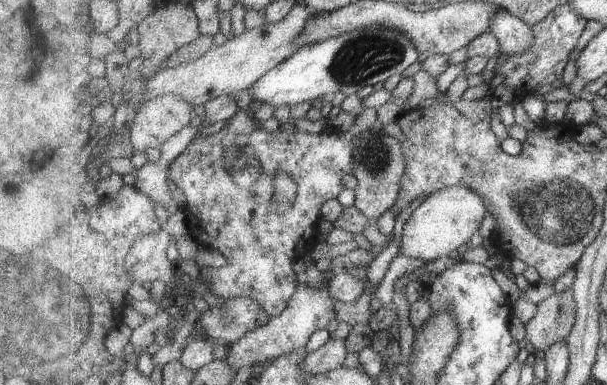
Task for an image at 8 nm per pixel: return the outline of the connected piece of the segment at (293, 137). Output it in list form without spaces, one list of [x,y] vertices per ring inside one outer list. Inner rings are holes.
[[[241,106],[239,113],[219,133],[198,137],[189,144],[179,159],[171,166],[171,181],[182,190],[187,199],[184,207],[188,231],[200,247],[218,250],[228,260],[225,267],[217,270],[202,270],[202,279],[208,283],[210,292],[222,301],[235,298],[254,299],[268,316],[281,315],[299,288],[299,278],[294,273],[294,263],[303,260],[322,239],[319,233],[320,209],[326,201],[338,197],[344,191],[344,177],[353,174],[357,160],[354,156],[358,139],[378,126],[376,108],[367,108],[364,115],[350,131],[330,133],[302,133],[293,129],[278,129],[268,133],[261,129],[261,121]],[[279,172],[288,173],[298,185],[297,199],[286,212],[275,212],[275,177]]]

